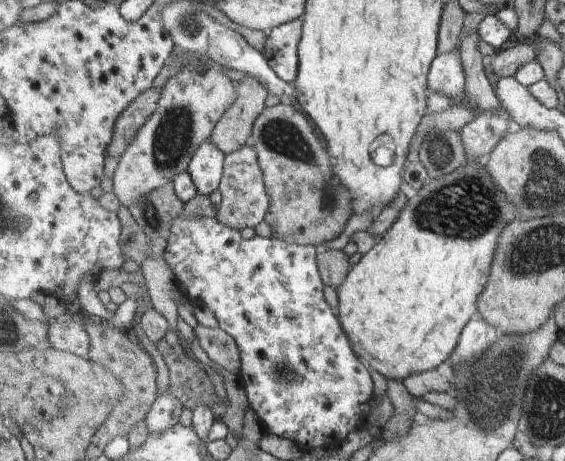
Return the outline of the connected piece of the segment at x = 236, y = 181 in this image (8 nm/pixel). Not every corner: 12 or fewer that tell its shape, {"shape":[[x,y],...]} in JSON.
{"shape":[[258,151],[226,156],[216,218],[243,231],[270,210]]}

